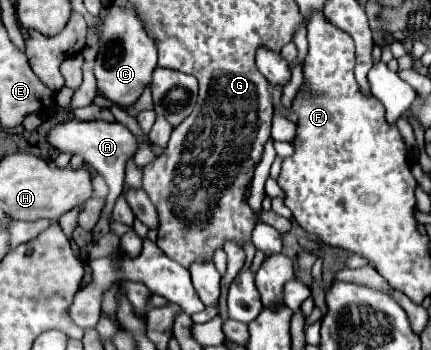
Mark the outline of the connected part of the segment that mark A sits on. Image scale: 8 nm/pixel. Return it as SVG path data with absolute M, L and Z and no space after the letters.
M70 119L66 123L56 125L46 135L46 141L48 141L48 145L52 149L56 149L60 153L82 155L84 163L106 179L106 183L110 187L110 193L106 197L106 204L101 211L100 219L92 231L93 238L97 241L110 231L109 217L112 214L116 197L122 193L122 187L124 187L124 167L126 167L126 161L136 151L136 137L118 121L108 123L108 121L78 121L78 119Z

